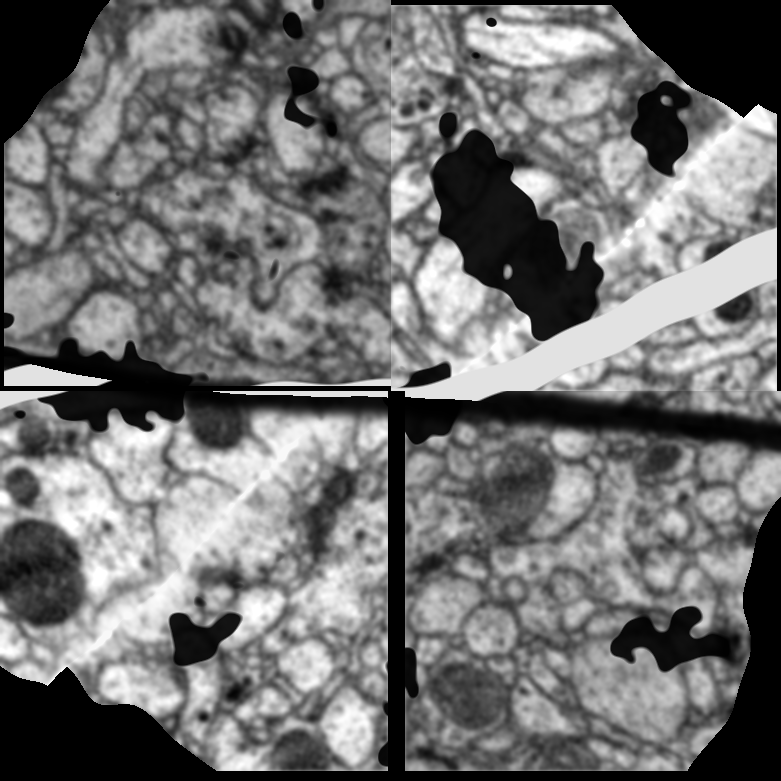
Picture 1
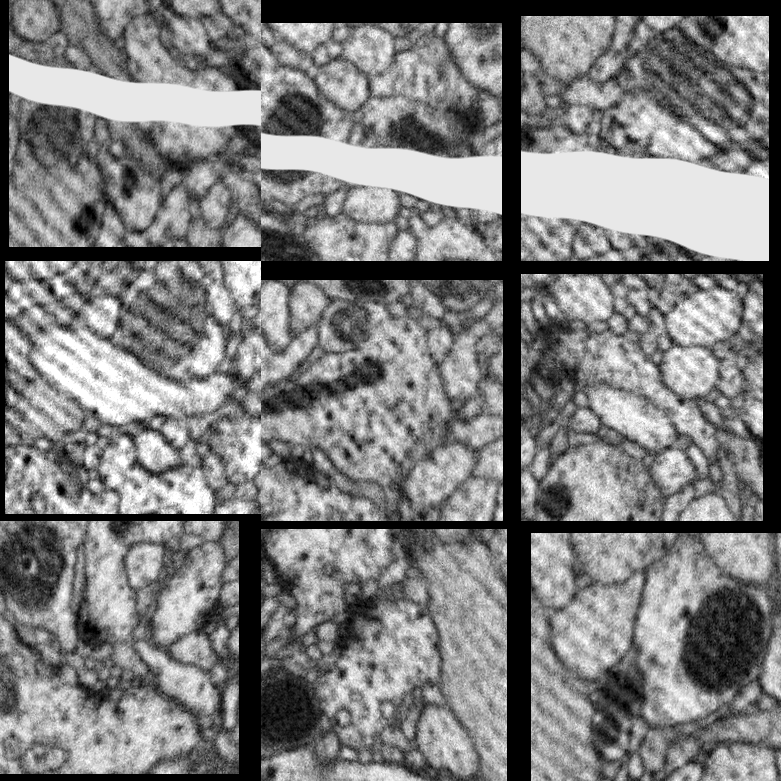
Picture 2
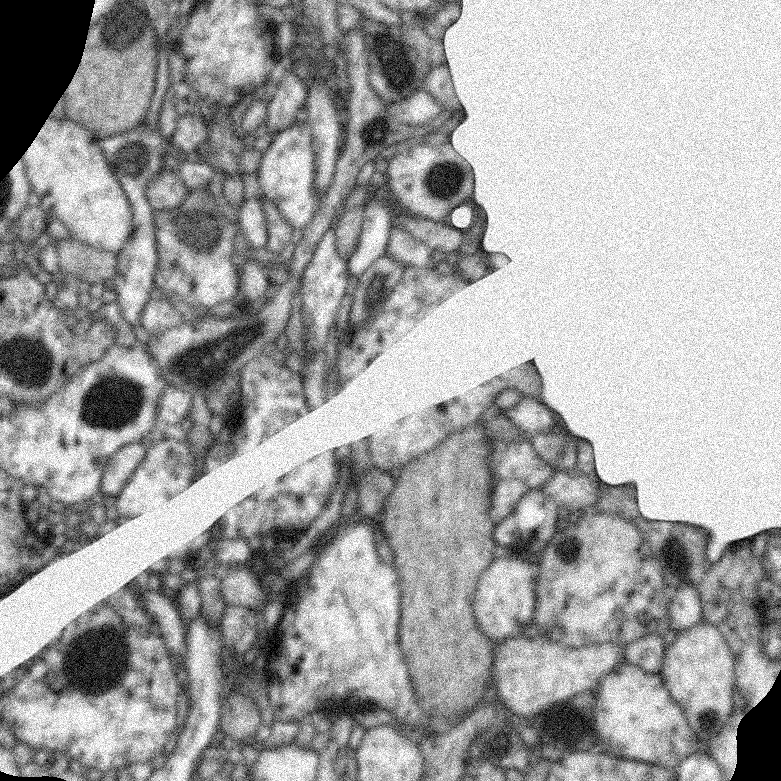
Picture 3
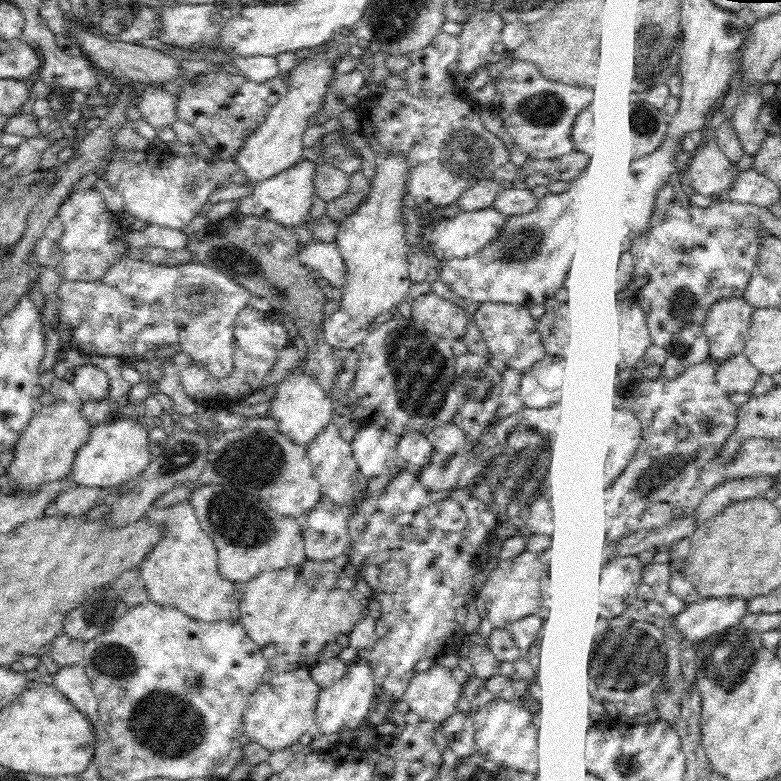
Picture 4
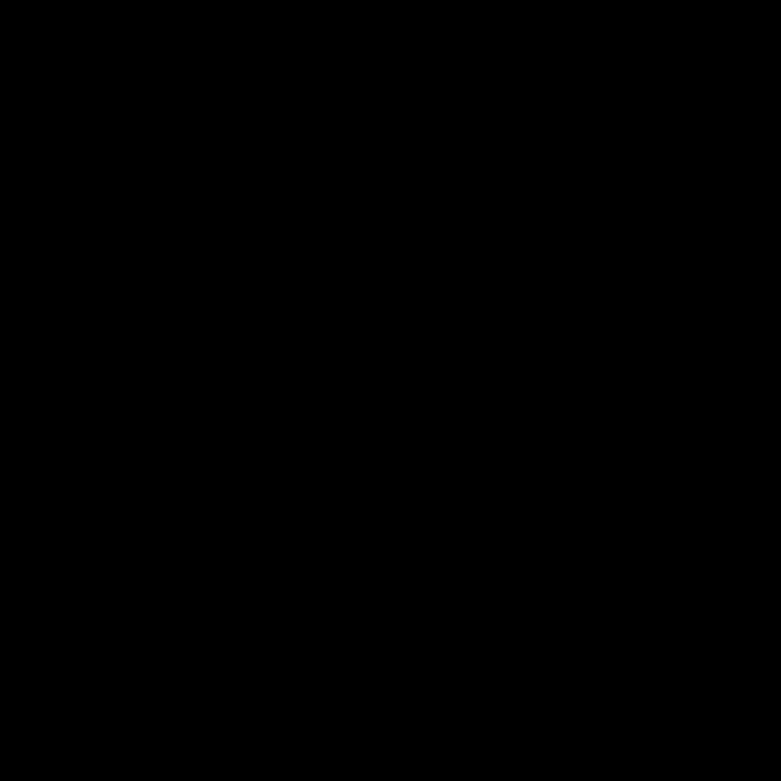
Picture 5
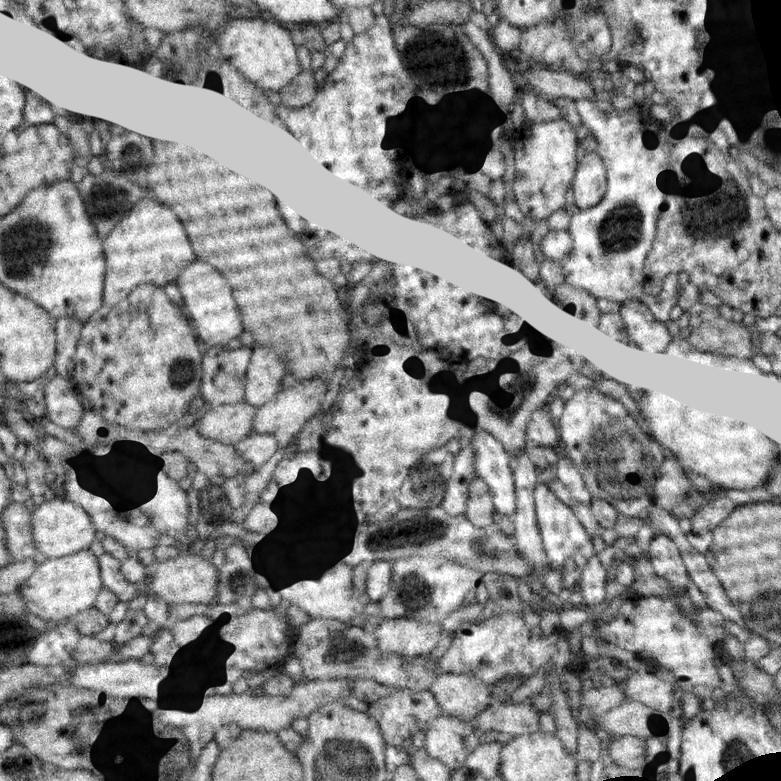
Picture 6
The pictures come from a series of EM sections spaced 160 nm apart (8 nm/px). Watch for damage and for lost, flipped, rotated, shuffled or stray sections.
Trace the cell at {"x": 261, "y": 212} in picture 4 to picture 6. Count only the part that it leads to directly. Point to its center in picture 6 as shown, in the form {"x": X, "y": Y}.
{"x": 642, "y": 329}

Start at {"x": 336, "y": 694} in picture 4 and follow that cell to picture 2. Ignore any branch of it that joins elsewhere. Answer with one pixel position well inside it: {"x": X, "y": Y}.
{"x": 637, "y": 420}

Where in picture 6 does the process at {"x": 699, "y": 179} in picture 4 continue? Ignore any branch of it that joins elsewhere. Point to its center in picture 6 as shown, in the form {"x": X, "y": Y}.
{"x": 644, "y": 687}

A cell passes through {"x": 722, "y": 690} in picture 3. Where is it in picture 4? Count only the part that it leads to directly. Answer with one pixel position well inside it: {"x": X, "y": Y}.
{"x": 282, "y": 711}

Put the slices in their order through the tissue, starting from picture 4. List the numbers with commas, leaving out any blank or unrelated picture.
4, 1, 2, 6, 3

